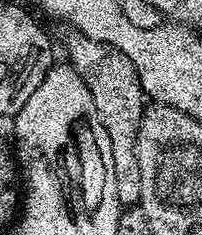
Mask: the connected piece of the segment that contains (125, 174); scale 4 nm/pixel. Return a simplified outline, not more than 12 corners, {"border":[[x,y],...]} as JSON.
{"border":[[76,31],[69,63],[111,142],[119,202],[137,205],[148,100],[116,46]]}

